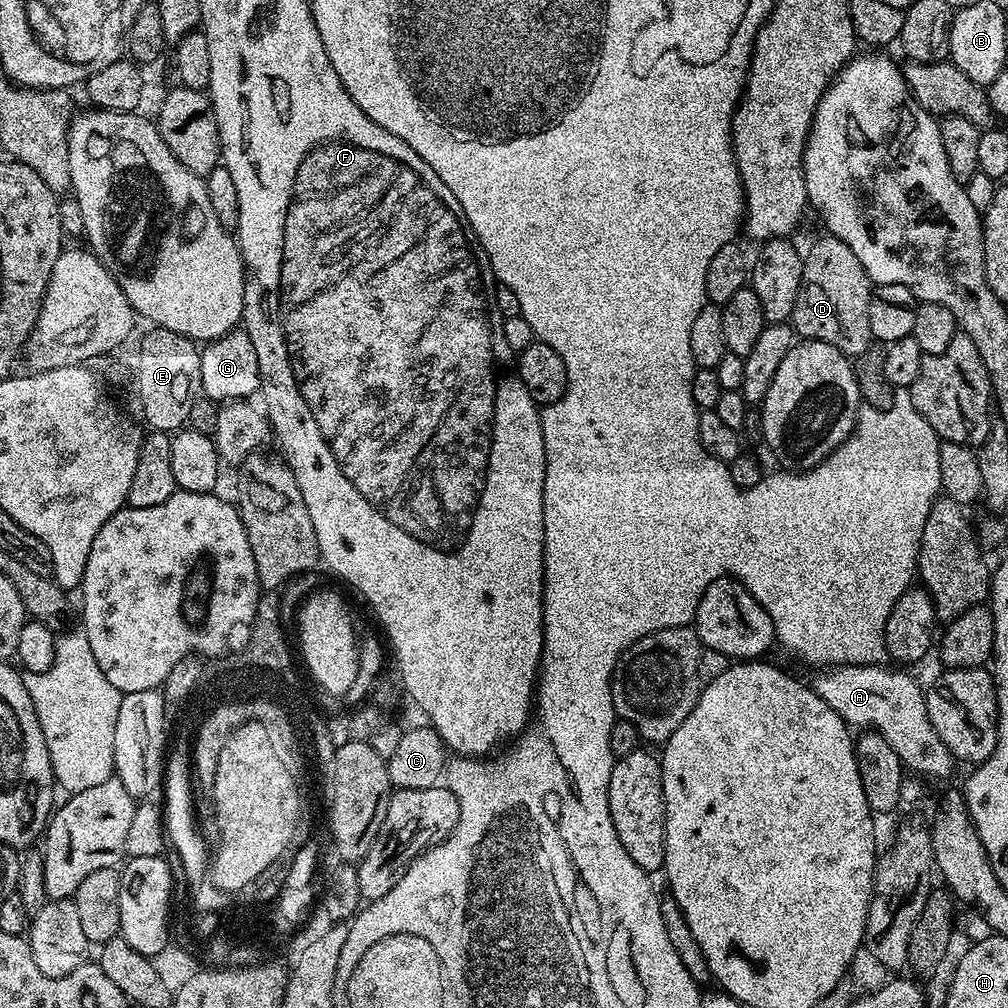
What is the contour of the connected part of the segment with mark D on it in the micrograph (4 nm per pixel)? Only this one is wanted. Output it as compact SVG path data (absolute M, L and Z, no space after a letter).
M824 234L803 253L802 282L798 302L794 302L791 325L797 337L817 340L834 346L849 358L862 355L873 347L870 330L870 298L874 291L872 279L866 274L862 262L836 236Z

